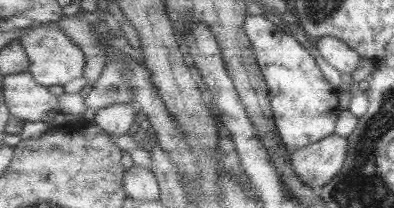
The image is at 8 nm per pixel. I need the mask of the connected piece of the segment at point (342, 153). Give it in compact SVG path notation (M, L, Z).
M335 134L321 140L319 144L311 144L307 148L297 150L293 154L293 166L307 186L325 188L343 172L349 152L349 138Z

